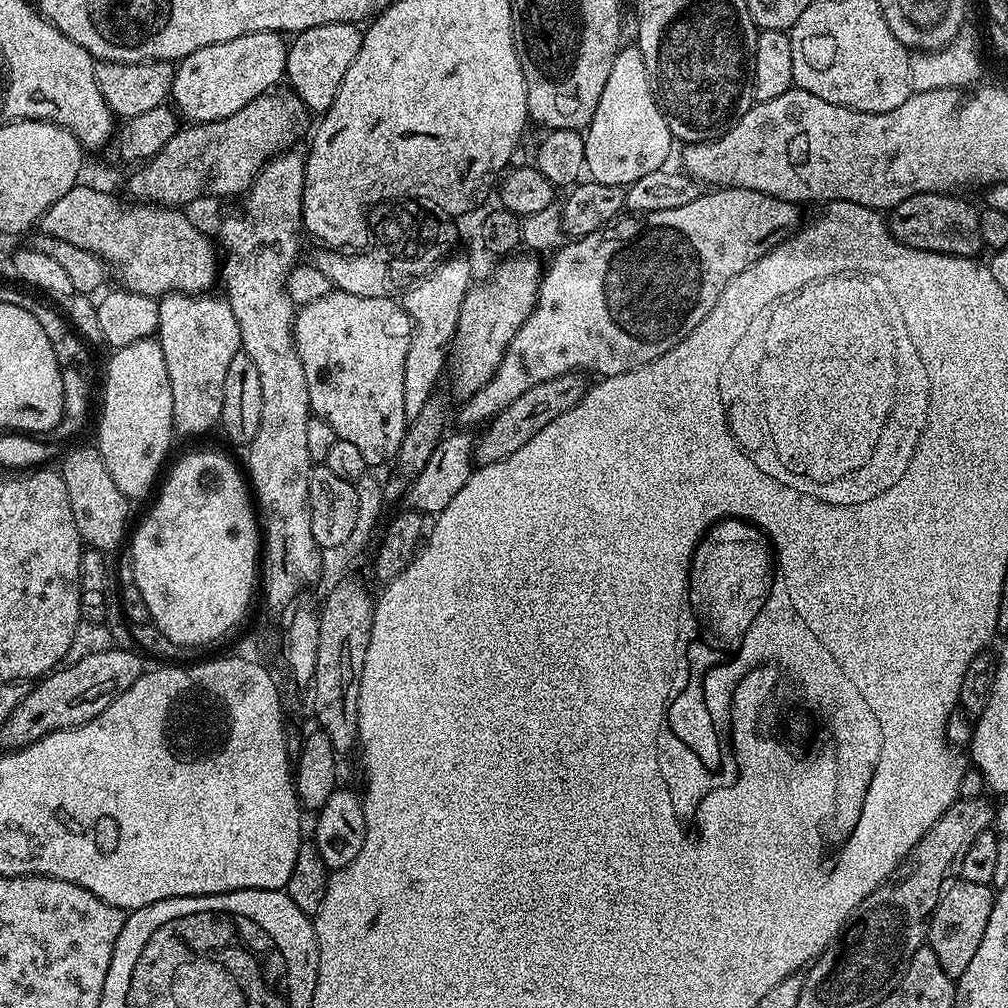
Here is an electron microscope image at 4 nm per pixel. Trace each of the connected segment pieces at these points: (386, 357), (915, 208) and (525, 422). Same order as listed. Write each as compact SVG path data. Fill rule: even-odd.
M333 290L318 302L303 305L292 323L292 337L306 370L306 386L310 394L311 415L330 422L338 440L345 440L356 447L365 465L395 461L398 446L402 446L404 429L408 427L406 402L402 399L402 370L406 366L406 350L412 337L412 319L403 307L388 296L362 298Z
M919 192L910 198L906 198L906 202L902 202L898 206L894 206L887 213L886 223L890 234L898 242L902 242L911 248L917 248L923 252L937 252L938 254L946 254L947 256L971 256L979 257L980 248L985 247L982 238L982 230L980 229L980 214L977 205L972 205L970 201L963 200L962 197L956 196L960 194L949 194L948 192Z
M579 371L567 372L558 378L538 382L538 386L530 386L526 394L514 398L514 402L510 402L506 410L502 410L483 425L484 433L480 440L478 436L474 444L475 463L481 465L498 462L502 458L510 458L514 450L522 450L522 446L526 446L526 442L530 442L530 438L534 438L534 434L542 430L542 426L554 422L558 414L566 414L566 410L570 410L584 397L586 383L584 384L583 378L585 379Z

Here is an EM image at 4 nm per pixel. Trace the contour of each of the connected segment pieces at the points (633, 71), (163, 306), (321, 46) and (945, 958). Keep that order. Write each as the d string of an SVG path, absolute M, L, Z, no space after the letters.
M625 45L615 56L584 137L585 169L595 183L625 187L643 175L665 167L674 137L665 116L661 114L650 74L637 45Z
M170 292L167 296L159 297L160 309L156 330L162 354L166 358L166 374L170 374L172 427L179 435L181 432L184 436L200 436L219 425L226 370L230 370L234 354L241 351L240 331L234 318L234 310L230 310L227 299L220 297L219 300L212 295Z
M347 20L316 24L310 30L291 37L284 67L286 84L309 113L323 114L332 105L338 86L342 86L342 78L346 78L346 70L350 70L350 62L354 62L354 54L358 54L362 46L363 37L363 31Z
M963 878L957 879L957 884L949 883L945 887L932 918L928 921L927 947L938 954L938 966L946 970L946 974L959 978L970 966L974 954L978 954L978 945L982 942L982 934L986 934L986 922L990 922L990 910L994 892L989 885L970 882Z

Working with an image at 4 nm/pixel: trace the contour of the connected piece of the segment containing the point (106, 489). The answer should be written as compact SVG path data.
M95 447L76 448L65 458L64 465L59 465L58 471L60 477L66 482L66 494L70 494L70 510L74 514L74 526L78 526L81 541L87 547L111 554L123 540L125 543L129 535L128 507L130 507L130 501L122 494L122 490L118 490L118 486L114 486L114 478L110 478L110 470L106 470L106 462L100 456L99 451Z

